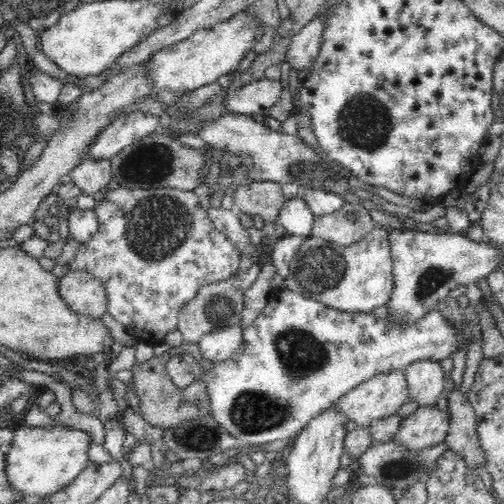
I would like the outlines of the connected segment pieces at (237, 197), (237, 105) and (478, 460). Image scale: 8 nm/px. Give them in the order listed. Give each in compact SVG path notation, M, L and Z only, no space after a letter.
M271 181L240 184L234 192L234 207L241 216L260 216L263 221L274 223L279 219L286 202L282 184Z
M262 78L260 81L245 84L238 93L231 95L227 99L227 108L236 114L256 114L256 120L264 123L282 90L284 85L281 80L271 81Z
M452 388L447 400L448 411L452 415L452 426L445 440L449 450L458 454L474 471L486 468L486 451L480 443L475 410L467 394Z

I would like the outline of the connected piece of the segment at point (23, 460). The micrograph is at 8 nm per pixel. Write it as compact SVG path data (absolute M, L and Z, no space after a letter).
M19 426L15 427L14 438L7 452L7 475L12 485L20 489L29 499L45 498L63 491L75 482L90 464L92 436L84 430L70 426Z

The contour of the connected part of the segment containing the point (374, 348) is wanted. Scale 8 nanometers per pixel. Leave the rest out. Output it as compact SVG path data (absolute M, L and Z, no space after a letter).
M288 288L283 290L271 290L271 292L268 294L267 303L264 306L264 308L259 312L259 315L254 319L252 324L247 326L243 329L243 335L244 340L242 340L242 344L240 344L240 348L235 352L234 356L232 356L232 359L226 360L222 363L216 363L214 368L212 368L211 371L206 370L203 374L203 380L207 384L207 393L209 396L210 401L210 408L211 408L211 415L213 416L213 419L226 431L228 434L231 434L234 438L237 438L241 444L246 445L256 445L260 447L263 444L272 444L272 442L278 442L278 440L286 440L286 438L290 439L291 441L299 434L299 432L302 432L304 430L304 427L307 426L308 422L312 420L313 416L316 416L317 414L320 414L321 412L324 412L325 409L329 407L329 405L332 405L334 402L338 401L340 397L344 396L347 392L350 392L353 388L356 388L356 385L359 385L361 382L364 382L364 380L368 380L369 378L372 378L373 376L376 376L380 373L385 373L386 371L396 370L400 368L406 368L410 364L413 364L414 362L420 361L420 360L444 360L446 358L450 358L454 352L458 352L460 348L464 348L464 350L468 350L472 344L474 344L474 338L472 338L472 330L470 330L470 324L466 325L464 324L456 324L452 323L448 317L445 317L444 315L440 314L440 311L432 311L428 312L427 316L420 320L420 322L416 322L416 324L406 324L406 326L396 326L395 328L391 328L383 319L380 318L374 318L373 315L370 312L344 312L336 310L335 308L329 307L327 304L321 303L317 300L309 299L308 297L305 297L304 295L294 292L293 290L290 290Z

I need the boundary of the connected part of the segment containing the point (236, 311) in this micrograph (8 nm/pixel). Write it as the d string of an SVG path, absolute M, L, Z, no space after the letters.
M254 262L250 266L250 270L240 270L228 282L212 283L201 287L199 295L196 296L195 300L192 300L183 309L183 312L180 312L180 322L177 329L181 332L183 340L198 345L198 342L204 338L205 334L218 331L219 329L229 329L232 326L238 326L240 320L242 320L242 312L244 312L242 306L243 294L246 290L250 290L250 286L258 280L260 268L259 263Z

